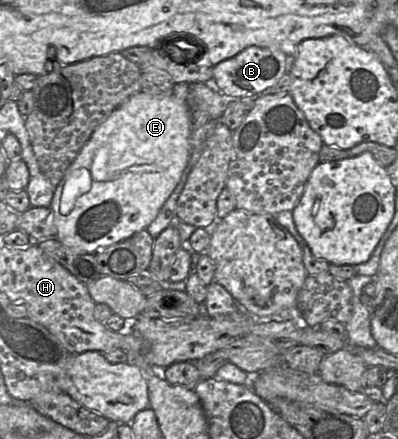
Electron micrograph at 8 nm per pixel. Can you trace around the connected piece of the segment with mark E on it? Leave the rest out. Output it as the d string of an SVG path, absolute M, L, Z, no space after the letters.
M140 91L117 107L112 113L94 130L89 140L82 147L77 157L66 171L63 179L57 185L50 208L52 209L52 222L56 227L56 239L63 245L88 254L94 254L98 250L109 247L135 233L147 229L156 218L161 207L170 197L178 185L182 174L189 162L191 153L192 119L186 103L180 101L174 95L158 96Z

